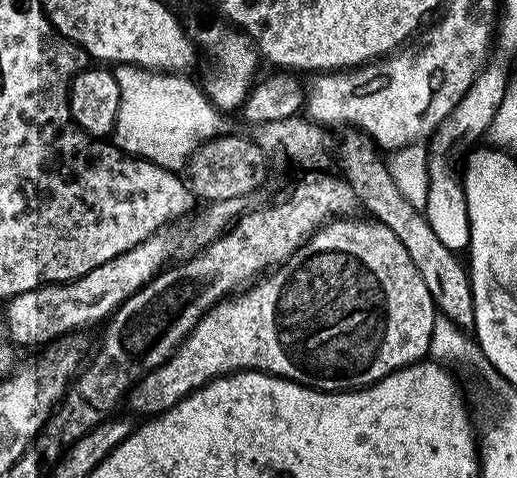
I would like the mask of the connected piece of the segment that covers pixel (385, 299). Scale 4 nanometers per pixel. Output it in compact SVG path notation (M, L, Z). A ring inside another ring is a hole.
M341 216L333 221L325 222L316 233L312 234L304 245L291 254L288 261L280 263L267 276L251 283L247 288L225 296L211 306L198 320L198 324L186 336L186 340L174 351L158 368L154 368L146 377L140 379L126 395L126 406L132 410L145 410L145 415L155 416L174 408L174 404L190 396L198 388L212 382L222 374L234 374L238 370L261 370L264 374L273 374L279 378L289 378L303 386L310 386L313 390L359 390L362 386L372 386L386 375L393 374L403 366L413 366L416 362L428 358L430 348L430 332L434 332L434 320L438 311L434 300L430 296L430 288L426 288L426 280L418 276L418 268L414 268L414 260L410 260L410 252L402 248L402 240L390 232L379 220L355 222L352 216Z

